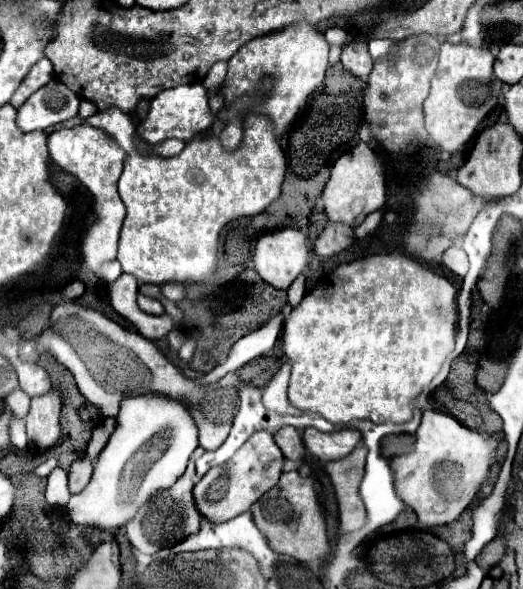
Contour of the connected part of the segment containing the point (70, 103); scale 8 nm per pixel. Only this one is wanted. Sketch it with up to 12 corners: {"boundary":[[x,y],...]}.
{"boundary":[[52,79],[18,109],[24,131],[76,117],[80,97]]}

